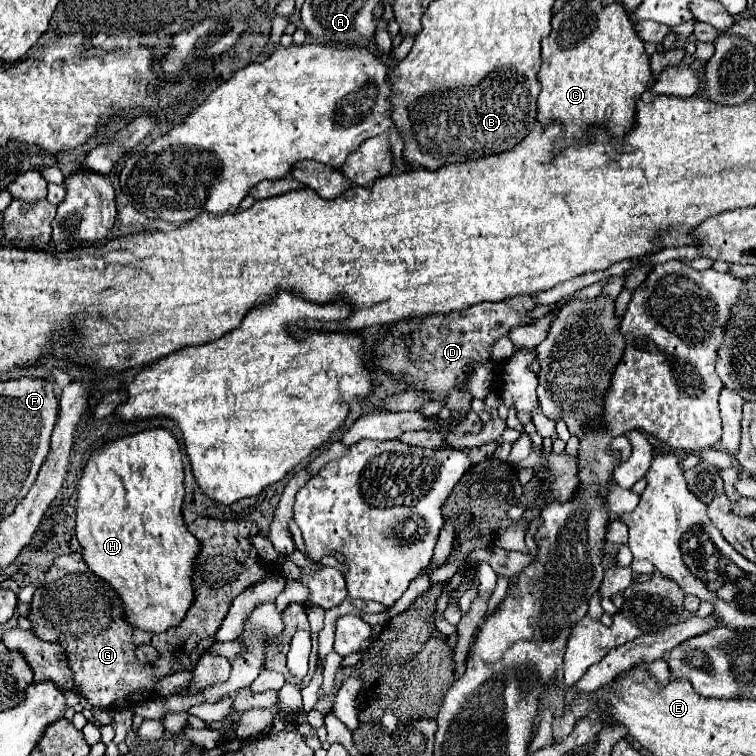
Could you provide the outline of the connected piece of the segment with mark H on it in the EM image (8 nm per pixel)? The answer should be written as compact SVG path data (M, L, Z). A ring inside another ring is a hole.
M151 428L131 436L109 440L105 446L93 450L83 468L77 494L77 540L83 548L83 560L113 584L115 592L125 604L125 618L129 624L147 632L165 632L177 626L193 602L191 574L193 560L199 550L197 538L187 530L183 516L183 462L177 438L165 428Z

